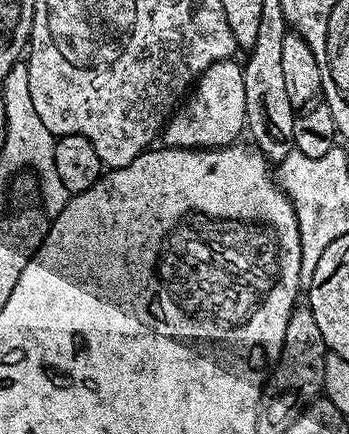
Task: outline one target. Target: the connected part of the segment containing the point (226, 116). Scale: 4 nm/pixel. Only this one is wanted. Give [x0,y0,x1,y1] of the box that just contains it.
[162,58,246,148]

